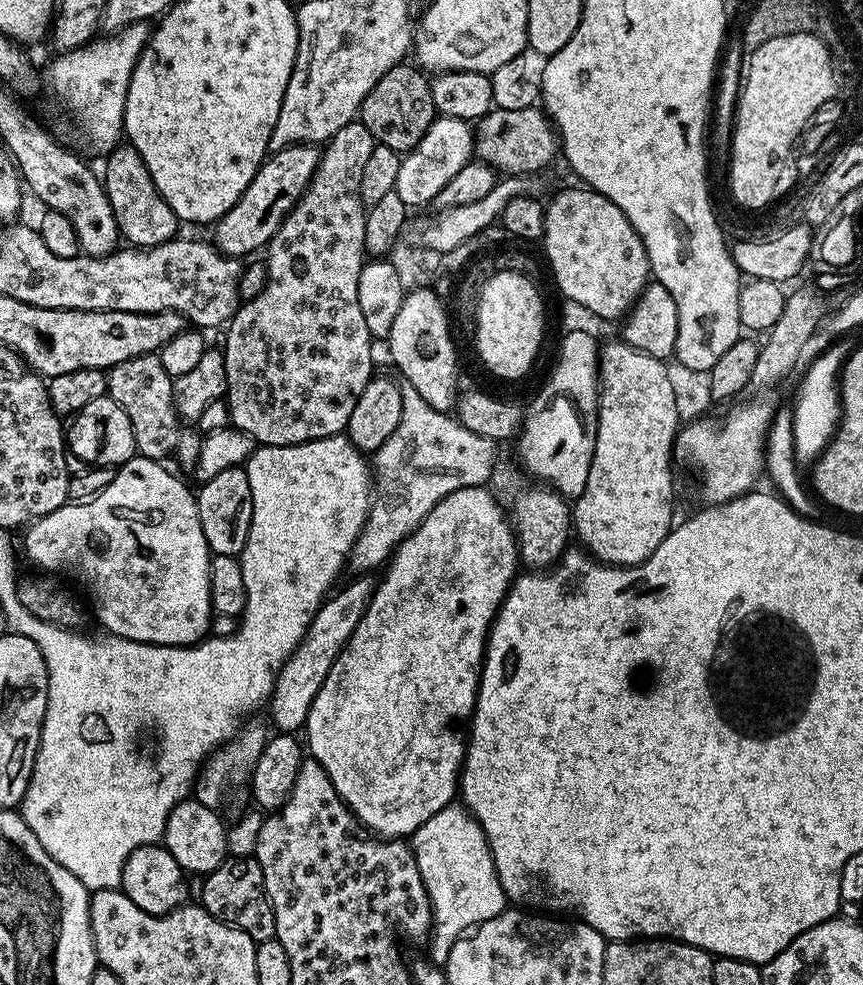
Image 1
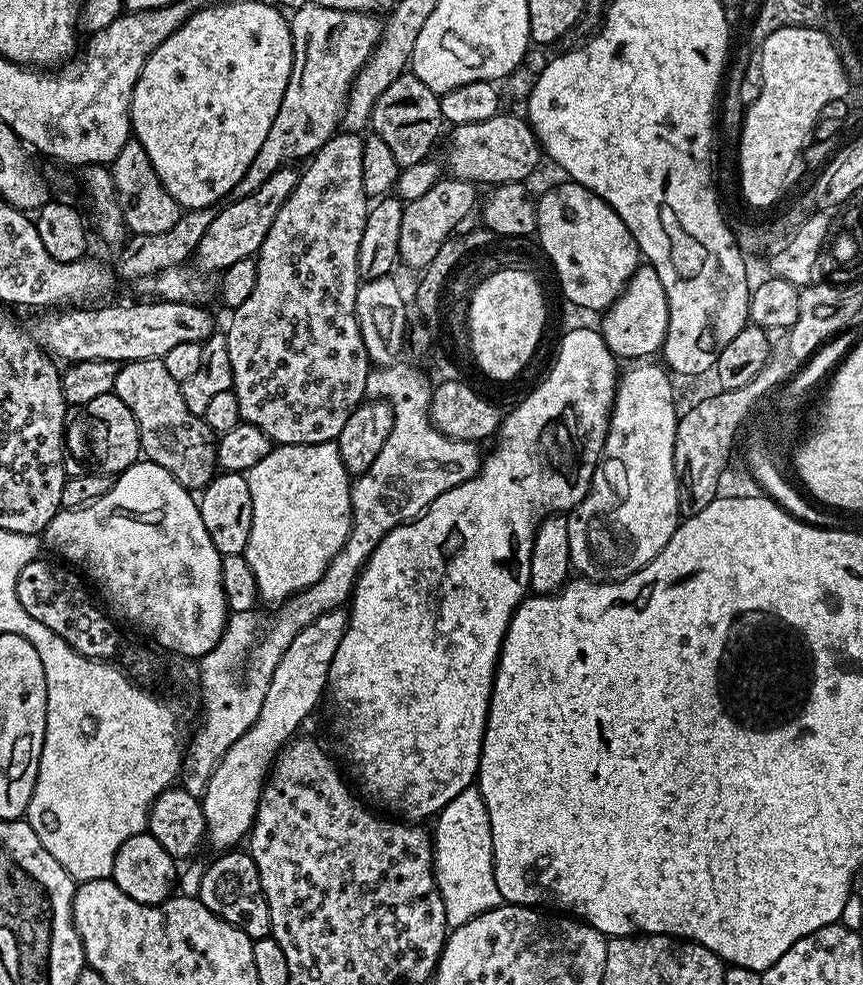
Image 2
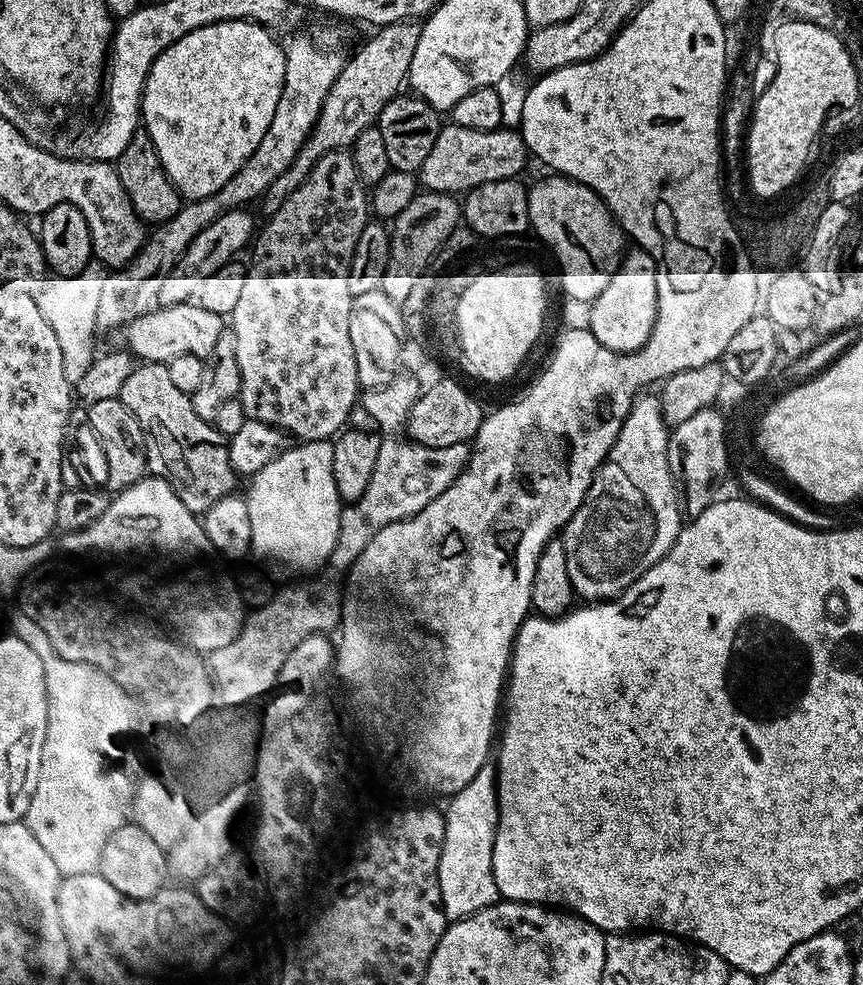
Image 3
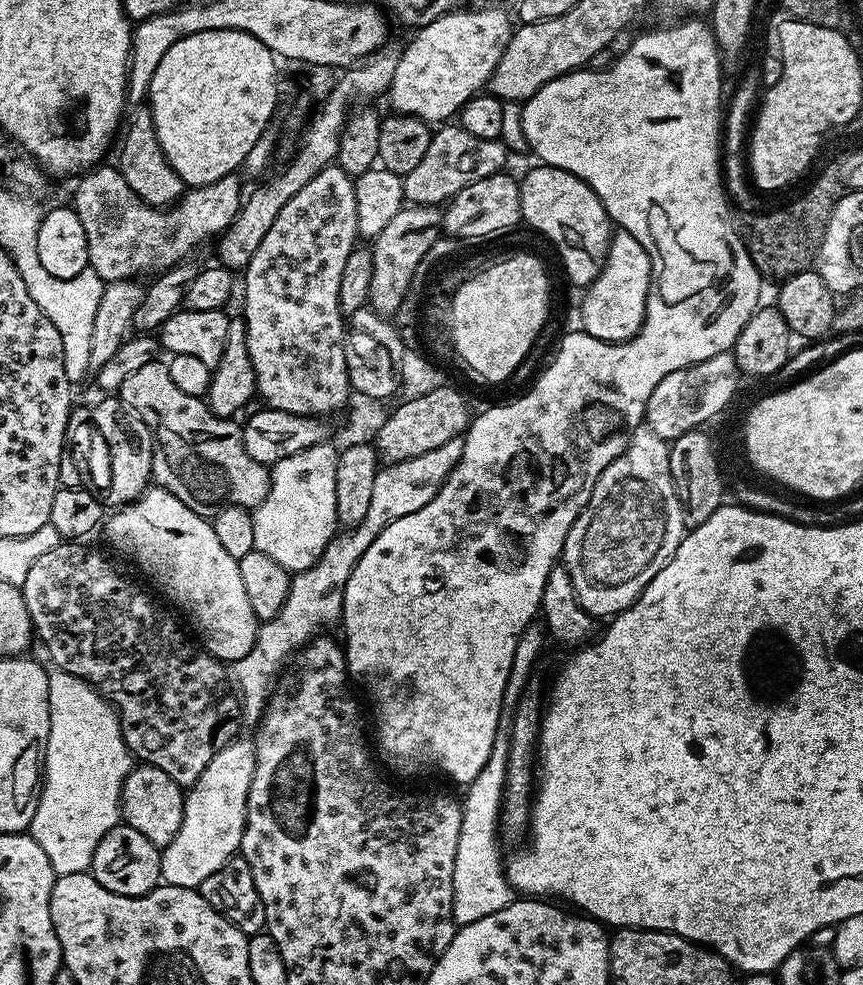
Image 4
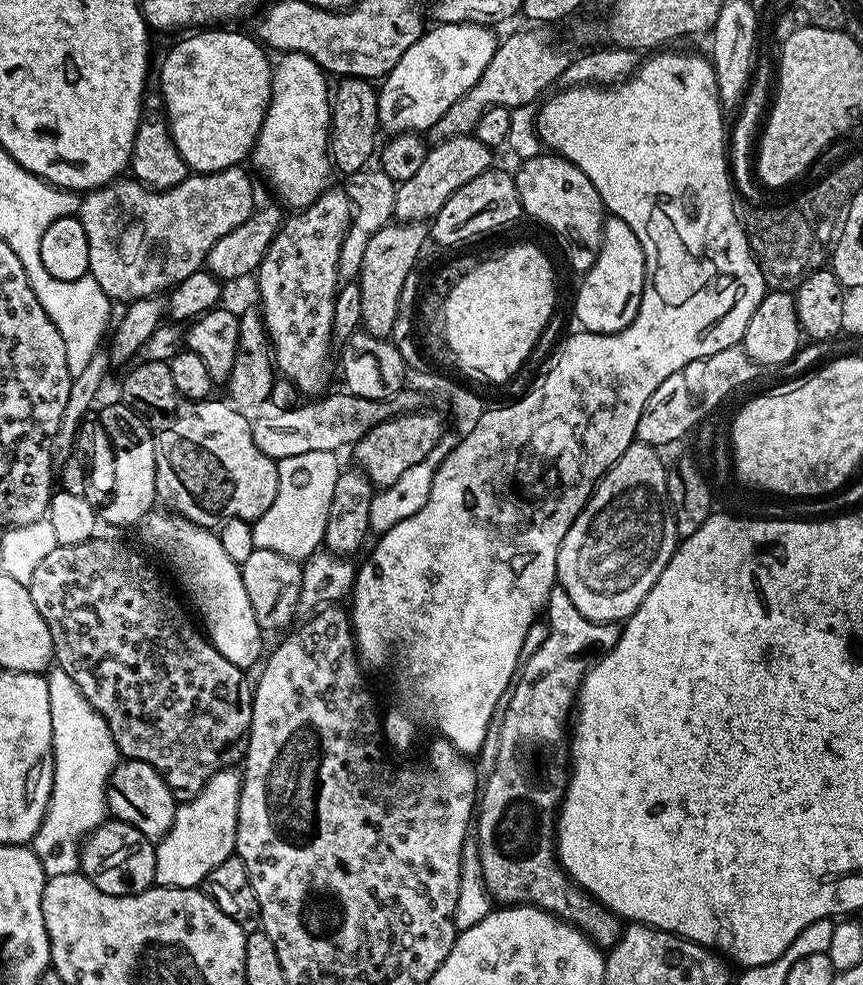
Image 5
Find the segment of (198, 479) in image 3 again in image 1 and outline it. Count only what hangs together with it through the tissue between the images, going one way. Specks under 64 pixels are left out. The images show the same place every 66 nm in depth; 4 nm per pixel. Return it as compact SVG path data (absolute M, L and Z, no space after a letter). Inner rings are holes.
M159 355L135 356L118 366L107 369L106 375L108 377L107 395L112 396L114 402L118 402L118 406L122 406L122 410L126 410L126 415L130 418L130 426L134 426L134 442L137 453L161 462L167 461L167 456L176 456L176 460L180 464L195 465L200 453L202 436L201 433L191 432L188 429L191 427L181 420L176 413L174 398L172 397L172 381L174 378L162 366Z

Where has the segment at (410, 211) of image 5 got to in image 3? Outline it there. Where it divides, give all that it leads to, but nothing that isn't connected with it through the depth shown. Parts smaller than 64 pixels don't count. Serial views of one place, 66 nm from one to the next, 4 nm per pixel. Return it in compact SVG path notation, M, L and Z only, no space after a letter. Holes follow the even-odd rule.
M448 122L436 135L430 154L426 154L426 162L422 162L418 180L432 194L464 194L479 184L519 177L519 172L524 168L524 156L524 140L515 131L503 126L492 132L466 130L466 126Z

